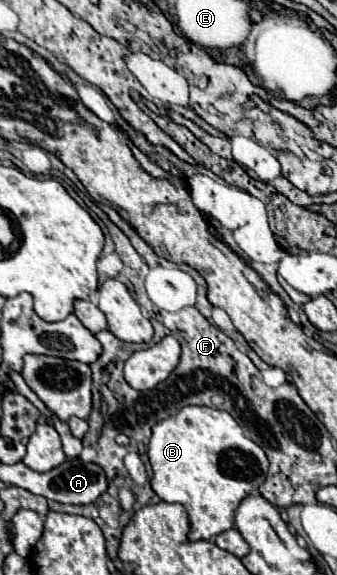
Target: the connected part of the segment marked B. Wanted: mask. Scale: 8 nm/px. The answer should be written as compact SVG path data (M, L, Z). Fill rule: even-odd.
M184 407L180 413L158 421L152 427L148 457L154 473L150 479L154 493L166 503L180 503L186 507L190 515L190 541L212 539L218 533L228 531L234 525L234 511L240 501L258 489L268 473L268 459L264 451L242 433L242 427L230 413L214 407Z

